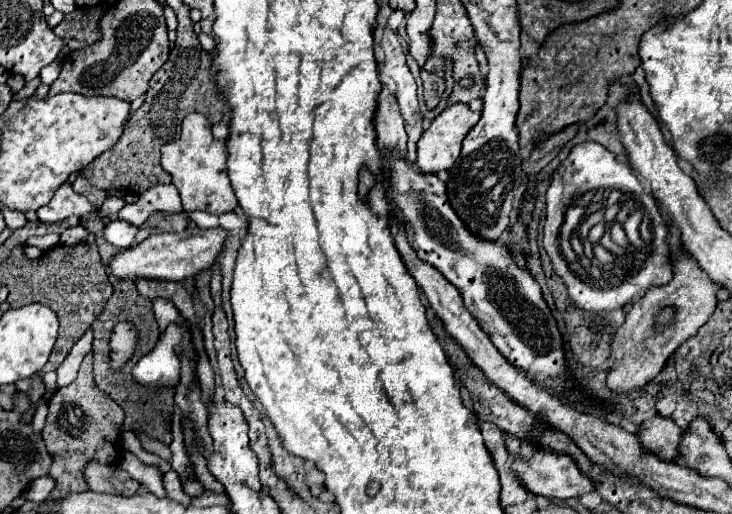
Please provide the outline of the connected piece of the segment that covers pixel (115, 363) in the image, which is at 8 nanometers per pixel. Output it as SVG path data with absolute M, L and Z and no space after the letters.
M118 323L116 329L112 329L112 371L120 371L124 363L132 357L132 351L136 351L136 327L132 323Z

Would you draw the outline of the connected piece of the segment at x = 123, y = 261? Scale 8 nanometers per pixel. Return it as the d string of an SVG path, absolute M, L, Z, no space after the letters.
M222 227L216 229L184 229L180 233L176 231L166 231L166 233L154 233L152 237L148 237L146 241L120 251L112 263L110 269L116 277L148 277L148 279L166 279L166 281L184 281L184 279L192 279L194 275L198 275L200 271L210 269L218 255L224 249L228 231Z

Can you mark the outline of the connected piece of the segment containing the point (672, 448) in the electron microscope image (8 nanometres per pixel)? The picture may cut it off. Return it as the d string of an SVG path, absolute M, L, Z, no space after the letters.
M660 415L644 421L638 433L642 447L668 461L680 459L680 435L684 435L684 431L672 419Z

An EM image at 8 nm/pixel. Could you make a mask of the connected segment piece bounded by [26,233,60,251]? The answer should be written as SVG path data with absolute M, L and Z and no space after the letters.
M48 233L44 237L30 237L26 241L26 245L36 245L36 247L42 247L44 251L54 247L54 245L58 245L58 243L60 243L60 235L58 233Z

